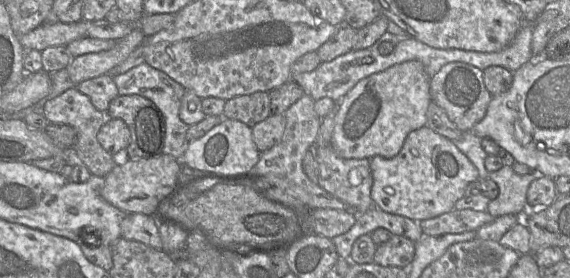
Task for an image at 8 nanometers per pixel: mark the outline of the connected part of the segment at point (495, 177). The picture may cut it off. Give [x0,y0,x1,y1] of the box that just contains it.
[487,166,536,218]

